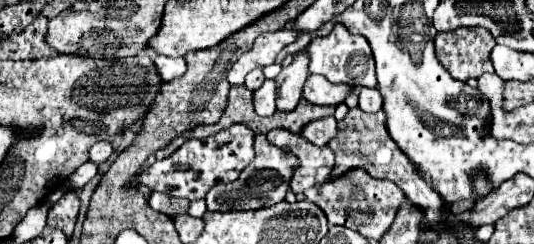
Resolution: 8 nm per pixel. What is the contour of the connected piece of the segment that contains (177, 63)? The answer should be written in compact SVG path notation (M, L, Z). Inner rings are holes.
M158 55L154 59L154 63L156 63L156 69L158 69L164 83L168 83L168 81L172 81L176 77L182 77L182 73L186 73L186 59L184 57L174 59L174 57Z

